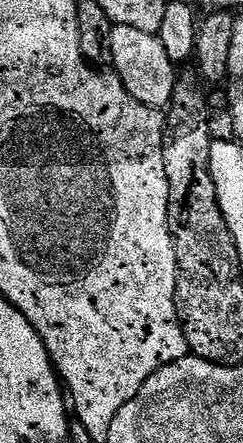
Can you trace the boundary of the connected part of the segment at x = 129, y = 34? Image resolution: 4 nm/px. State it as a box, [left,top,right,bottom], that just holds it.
[111,25,179,109]

